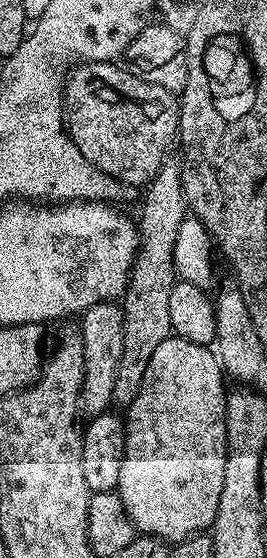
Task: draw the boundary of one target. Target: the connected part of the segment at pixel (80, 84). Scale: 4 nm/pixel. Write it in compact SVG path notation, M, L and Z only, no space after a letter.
M113 61L82 63L70 70L63 88L67 130L83 157L101 171L123 183L148 185L165 164L169 146L174 146L178 138L179 99L163 85L151 85L132 70L117 66L121 65Z

